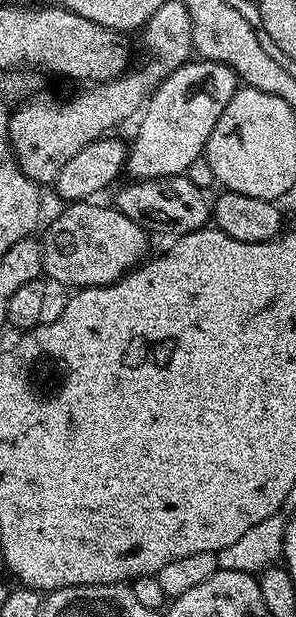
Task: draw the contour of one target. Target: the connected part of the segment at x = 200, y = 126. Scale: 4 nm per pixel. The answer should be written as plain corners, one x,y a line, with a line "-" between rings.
195,58
173,70
157,86
138,117
139,137
130,141
126,175
132,181
184,175
195,159
206,153
209,134
213,134
221,110
229,106
229,98
240,86
235,71
221,62

